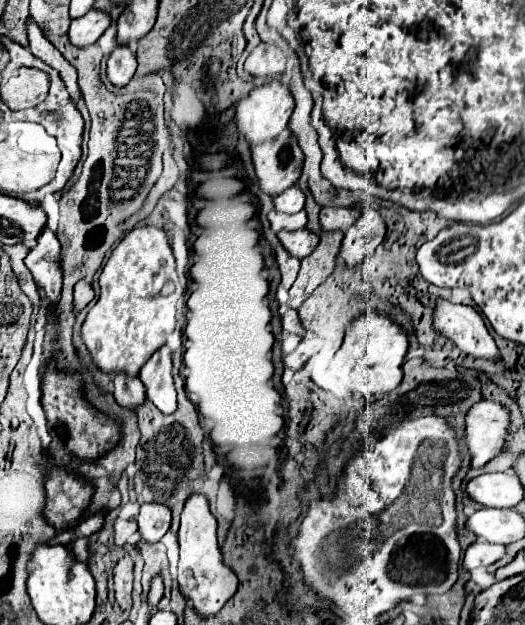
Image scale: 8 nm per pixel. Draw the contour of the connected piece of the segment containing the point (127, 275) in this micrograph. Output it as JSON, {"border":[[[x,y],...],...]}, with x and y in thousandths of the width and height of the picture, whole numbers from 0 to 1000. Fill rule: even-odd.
{"border":[[[299,362],[253,365],[211,403],[192,432],[189,458],[189,480],[158,518],[158,547],[192,592],[234,592],[265,602],[269,586],[314,550],[318,534],[333,525],[337,480],[349,474],[314,368]]]}

